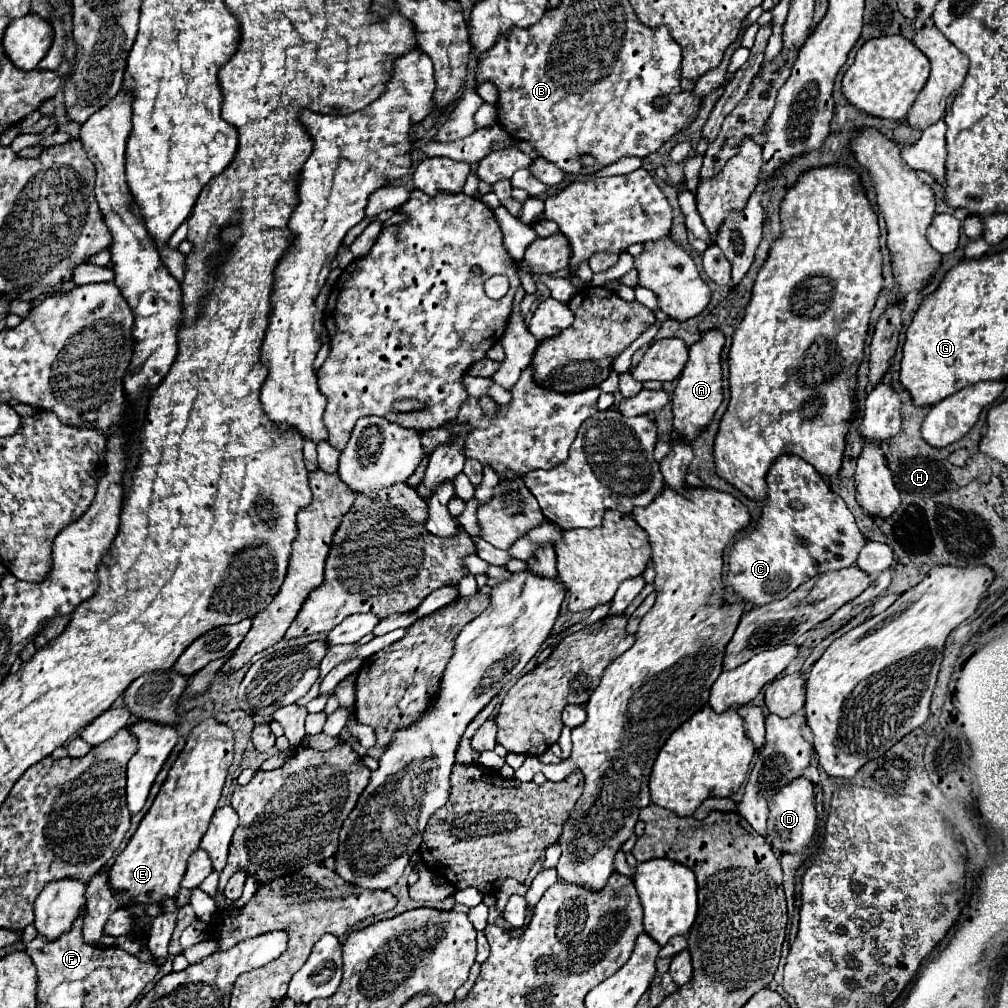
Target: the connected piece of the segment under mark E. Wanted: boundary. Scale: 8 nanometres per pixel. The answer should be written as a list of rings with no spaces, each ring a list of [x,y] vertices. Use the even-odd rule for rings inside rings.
[[[207,719],[197,725],[191,731],[185,749],[173,763],[173,769],[169,771],[169,777],[149,813],[143,817],[125,851],[115,859],[109,871],[109,887],[113,893],[121,893],[121,907],[129,909],[129,913],[137,919],[137,927],[133,927],[131,937],[149,937],[151,917],[147,915],[145,905],[159,905],[163,899],[177,899],[181,889],[179,883],[187,869],[187,859],[199,847],[199,841],[207,831],[231,763],[233,731],[215,719]]]

